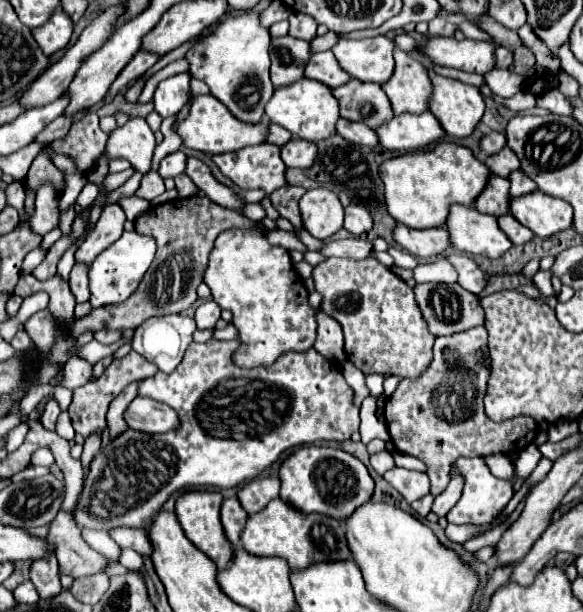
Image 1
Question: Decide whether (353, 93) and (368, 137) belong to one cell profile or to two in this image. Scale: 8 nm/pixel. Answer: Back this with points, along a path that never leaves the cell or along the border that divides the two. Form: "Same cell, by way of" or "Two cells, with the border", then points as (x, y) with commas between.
Two cells, with the border (341, 118), (347, 119), (348, 121), (361, 122), (361, 124), (367, 125), (370, 129), (376, 130)

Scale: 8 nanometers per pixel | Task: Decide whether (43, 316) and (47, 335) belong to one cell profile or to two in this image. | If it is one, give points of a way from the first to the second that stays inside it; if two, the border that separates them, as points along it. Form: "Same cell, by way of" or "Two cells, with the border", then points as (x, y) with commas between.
Same cell, by way of (45, 326)

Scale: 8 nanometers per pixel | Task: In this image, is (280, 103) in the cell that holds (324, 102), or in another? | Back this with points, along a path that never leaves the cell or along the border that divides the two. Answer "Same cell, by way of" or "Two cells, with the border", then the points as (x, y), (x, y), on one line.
Same cell, by way of (303, 103)

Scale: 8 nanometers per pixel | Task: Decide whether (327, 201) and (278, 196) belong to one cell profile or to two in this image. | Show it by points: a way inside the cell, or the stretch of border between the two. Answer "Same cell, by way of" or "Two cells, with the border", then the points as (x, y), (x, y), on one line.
Two cells, with the border (303, 228), (302, 216), (299, 210), (299, 202), (300, 199), (304, 196), (305, 190)

